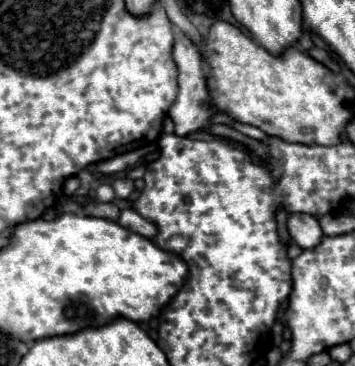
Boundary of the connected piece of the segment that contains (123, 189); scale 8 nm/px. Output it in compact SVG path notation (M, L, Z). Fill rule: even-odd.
M122 177L122 179L116 179L116 181L112 183L112 187L114 187L114 191L116 191L116 197L120 197L120 199L126 199L126 197L132 193L132 189L134 189L134 183L132 183L132 179L128 179L128 177Z

